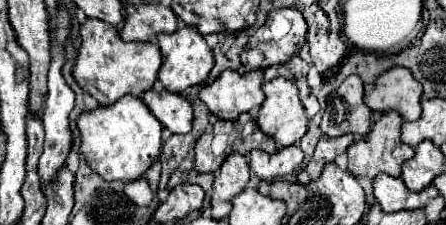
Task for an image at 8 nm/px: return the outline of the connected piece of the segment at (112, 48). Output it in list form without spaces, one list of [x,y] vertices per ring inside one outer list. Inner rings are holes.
[[[86,19],[86,23],[80,25],[80,37],[82,45],[72,75],[100,105],[110,107],[124,95],[140,97],[140,93],[148,91],[158,79],[162,55],[156,43],[126,43],[112,25],[100,19]]]

